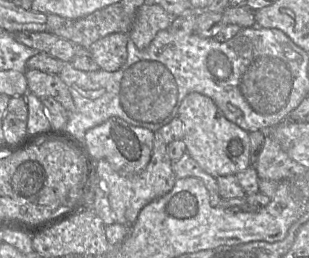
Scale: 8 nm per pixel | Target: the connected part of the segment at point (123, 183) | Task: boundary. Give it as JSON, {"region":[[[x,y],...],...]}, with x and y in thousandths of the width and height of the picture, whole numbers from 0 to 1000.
{"region":[[[498,512],[485,624],[472,651],[440,678],[388,678],[337,616],[298,628],[301,705],[311,690],[333,705],[379,864],[424,884],[453,818],[476,791],[540,752],[560,729],[570,686],[553,651],[553,620],[540,597],[537,562],[511,512]]]}

